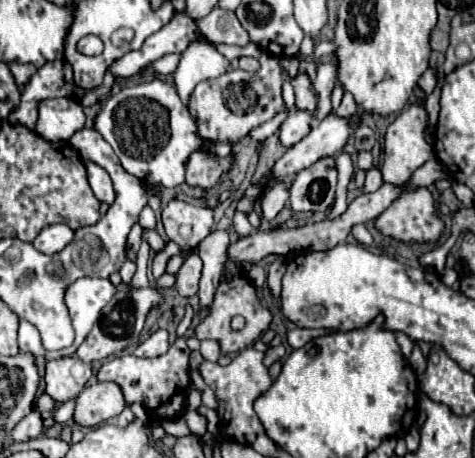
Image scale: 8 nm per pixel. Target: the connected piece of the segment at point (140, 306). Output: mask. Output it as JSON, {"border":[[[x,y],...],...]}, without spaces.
{"border":[[[157,287],[117,291],[113,295],[113,299],[103,307],[103,313],[101,313],[101,319],[97,321],[97,325],[91,329],[87,339],[77,349],[77,357],[85,363],[91,363],[91,361],[97,361],[97,359],[107,359],[107,357],[119,355],[129,345],[137,345],[139,333],[143,329],[147,315],[151,313],[151,309],[159,307],[163,301],[165,301],[165,297]]]}

